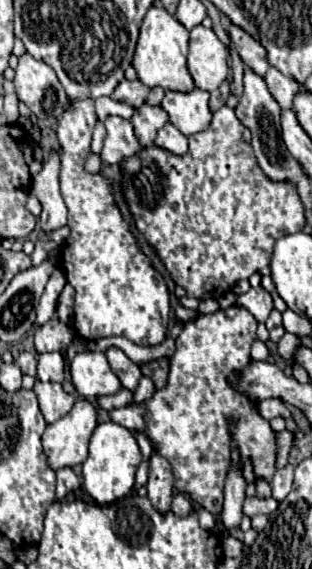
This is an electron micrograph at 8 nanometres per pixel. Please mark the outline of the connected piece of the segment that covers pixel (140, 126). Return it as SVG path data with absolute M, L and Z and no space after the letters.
M145 102L145 106L139 106L135 110L129 122L133 122L133 130L141 146L153 146L157 130L167 122L167 114L159 106L149 106Z

